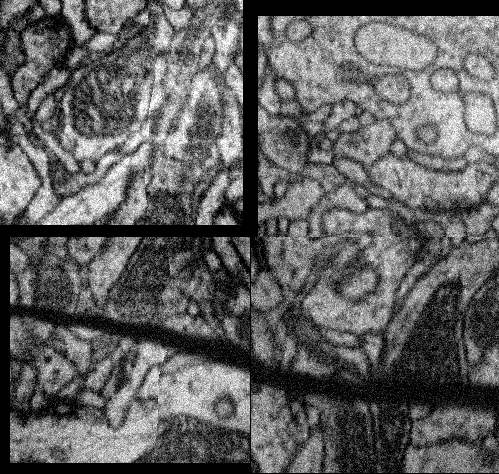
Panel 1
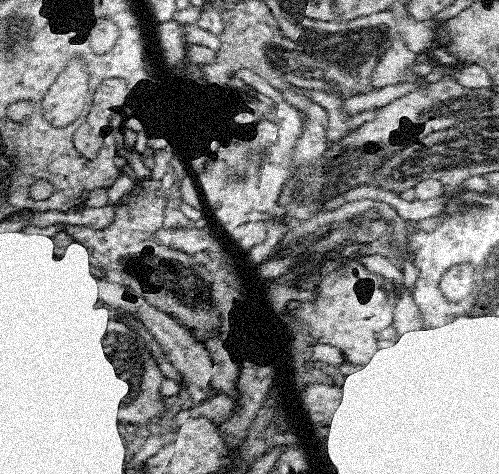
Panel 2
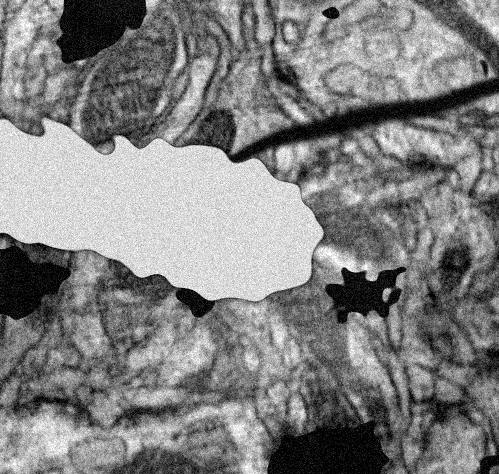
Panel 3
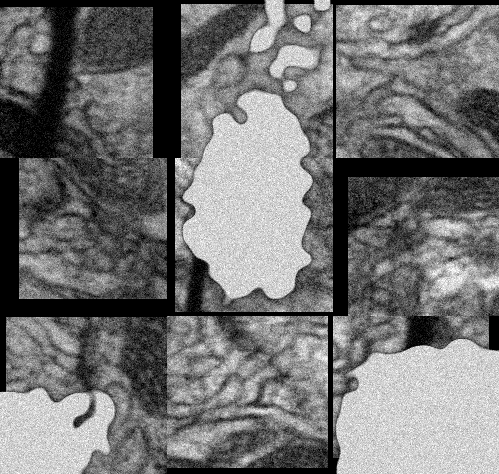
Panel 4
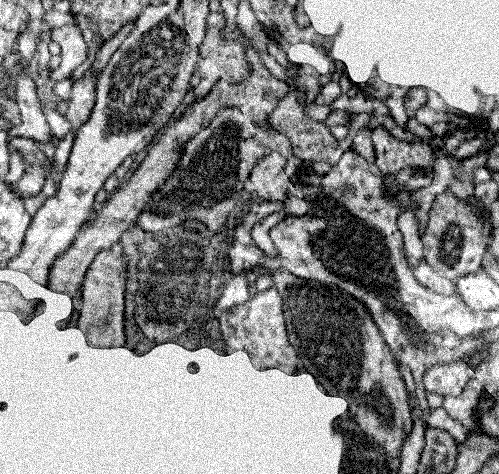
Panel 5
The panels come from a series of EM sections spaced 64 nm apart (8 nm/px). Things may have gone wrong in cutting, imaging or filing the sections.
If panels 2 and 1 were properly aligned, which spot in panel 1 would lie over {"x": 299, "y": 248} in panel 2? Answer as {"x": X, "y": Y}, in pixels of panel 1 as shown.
{"x": 245, "y": 312}

